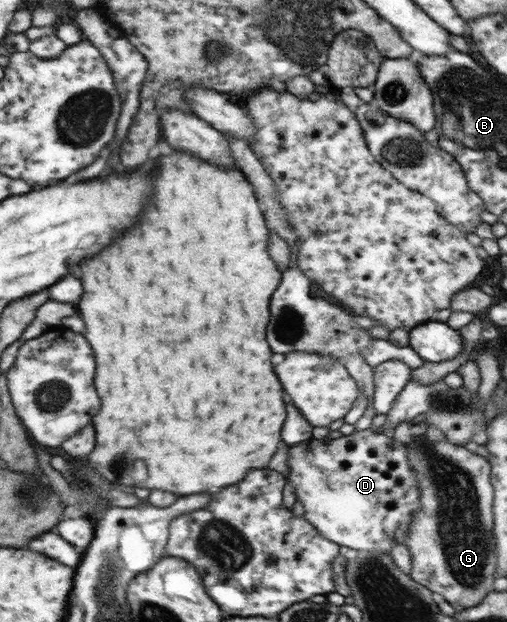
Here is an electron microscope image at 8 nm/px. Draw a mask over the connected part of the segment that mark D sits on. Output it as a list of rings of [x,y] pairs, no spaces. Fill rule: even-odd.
[[[369,428],[341,435],[326,444],[322,439],[313,438],[297,442],[289,448],[286,461],[290,470],[288,482],[295,489],[296,501],[303,505],[303,516],[326,540],[345,548],[381,554],[389,554],[395,542],[405,545],[411,519],[421,504],[418,477],[411,468],[405,444],[395,444],[392,437]]]

